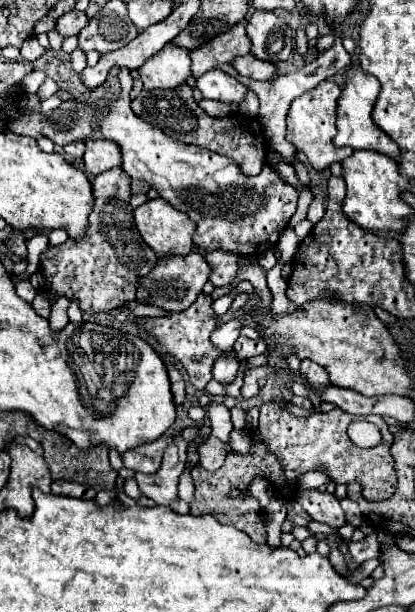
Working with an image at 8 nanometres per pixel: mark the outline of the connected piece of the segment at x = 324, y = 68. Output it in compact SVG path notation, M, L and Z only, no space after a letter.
M336 40L332 48L320 52L312 62L304 64L302 68L298 68L298 70L294 70L294 72L282 74L282 76L278 76L278 78L274 78L274 80L256 82L256 80L250 80L250 78L244 78L244 76L236 74L236 78L242 78L242 82L244 82L250 90L254 90L254 92L258 94L258 98L260 98L260 112L258 112L258 116L260 116L260 124L262 124L262 128L264 128L264 134L266 134L266 140L268 140L270 148L274 148L276 152L280 152L284 158L294 158L294 156L296 156L296 148L294 148L290 142L286 142L286 116L288 116L288 106L290 106L290 102L292 102L296 96L300 96L300 94L312 90L318 82L322 82L322 80L326 80L326 78L332 78L336 72L340 72L340 70L344 70L344 68L348 68L348 66L350 66L350 54L344 50L342 42Z

